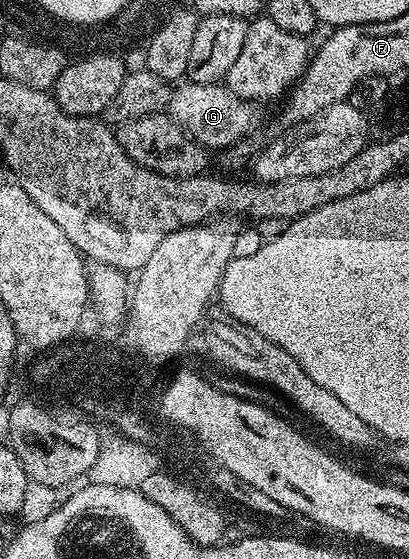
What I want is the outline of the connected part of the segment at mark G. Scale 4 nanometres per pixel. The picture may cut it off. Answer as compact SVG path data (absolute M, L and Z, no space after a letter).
M185 80L172 90L172 98L166 110L169 117L209 151L227 151L231 145L245 140L256 125L257 106L244 101L228 90L227 84L194 83Z

